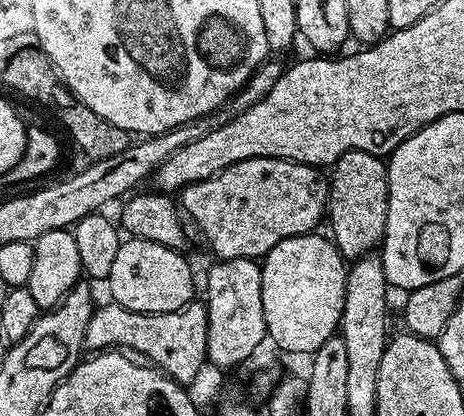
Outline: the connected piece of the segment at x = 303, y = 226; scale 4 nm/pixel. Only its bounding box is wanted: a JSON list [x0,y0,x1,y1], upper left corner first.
[180,159,328,261]

